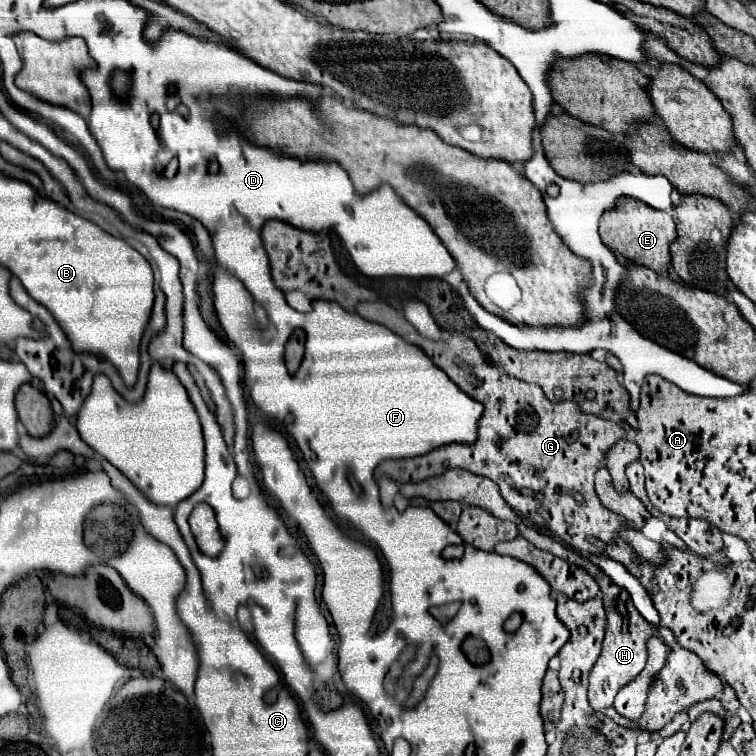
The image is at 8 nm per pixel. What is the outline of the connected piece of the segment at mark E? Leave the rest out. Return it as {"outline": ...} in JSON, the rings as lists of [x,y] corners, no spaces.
{"outline":[[[621,197],[613,209],[607,209],[599,221],[599,233],[603,243],[619,251],[627,261],[647,265],[649,269],[657,273],[667,273],[671,255],[669,255],[669,245],[677,237],[675,233],[675,223],[673,217],[665,211],[651,209],[643,201],[631,199],[631,197]]]}

